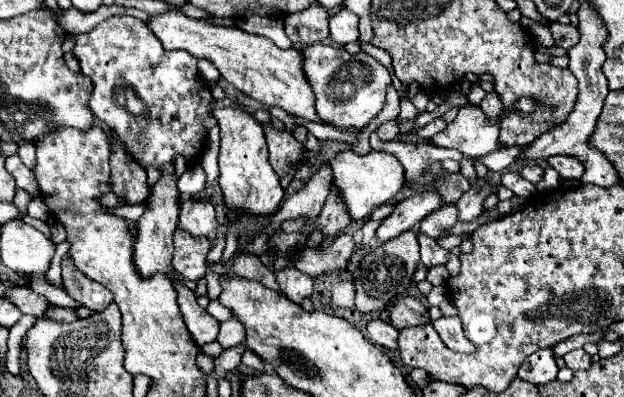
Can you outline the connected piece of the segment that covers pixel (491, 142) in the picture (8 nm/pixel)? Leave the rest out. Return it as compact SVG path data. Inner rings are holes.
M468 104L460 108L454 122L428 138L428 142L442 148L456 148L464 156L484 156L500 148L498 124L500 118L486 118L480 106Z

